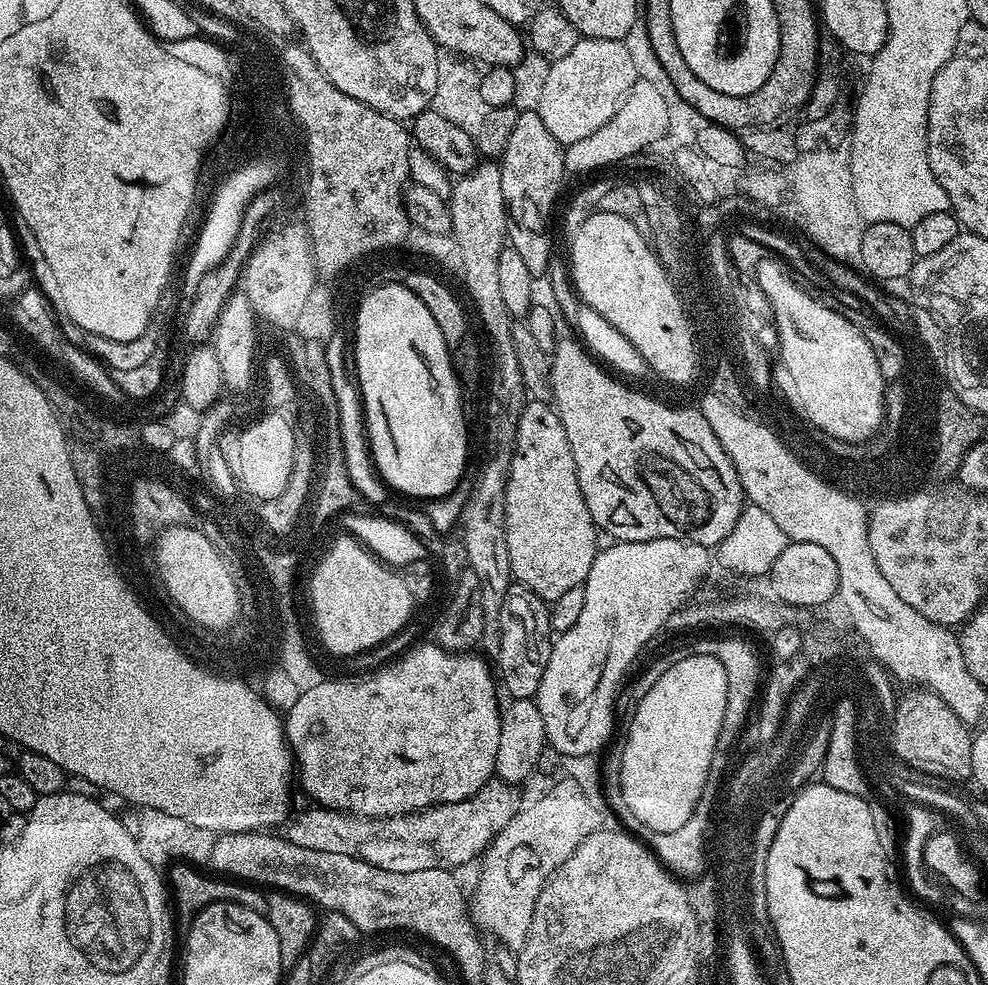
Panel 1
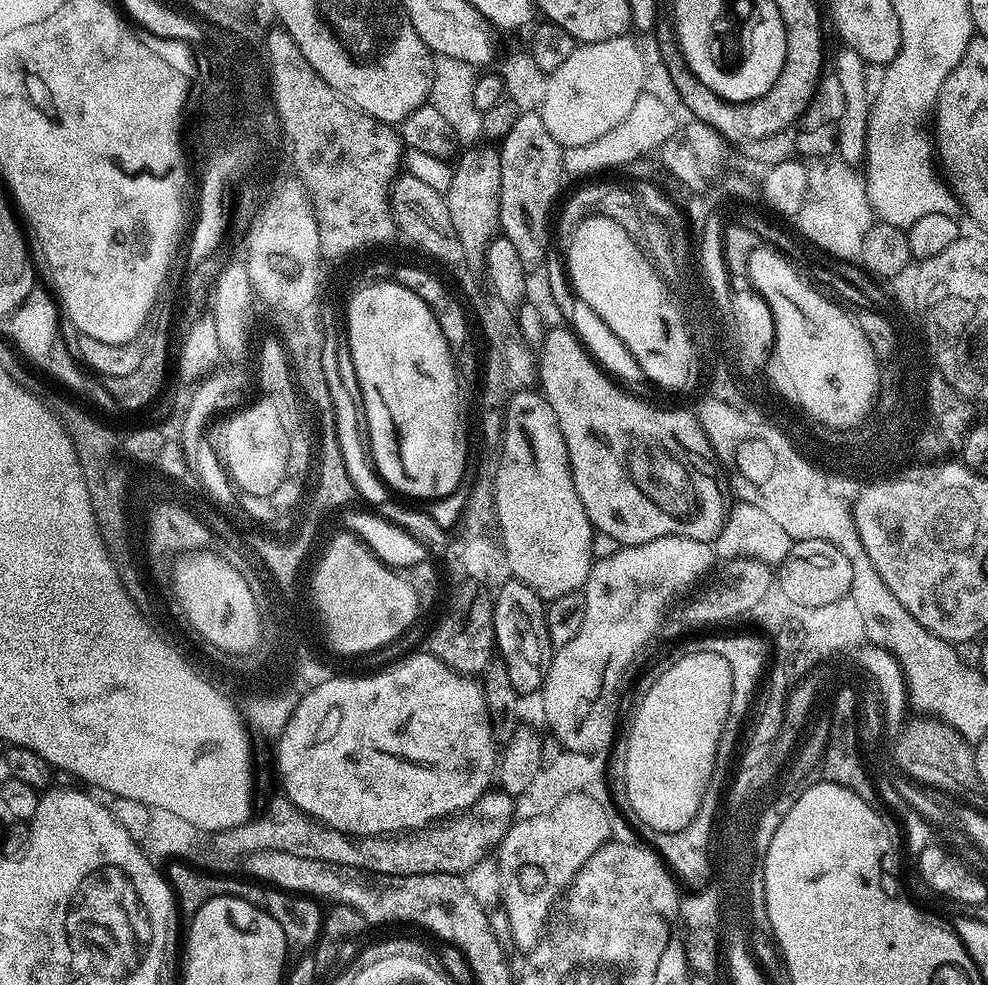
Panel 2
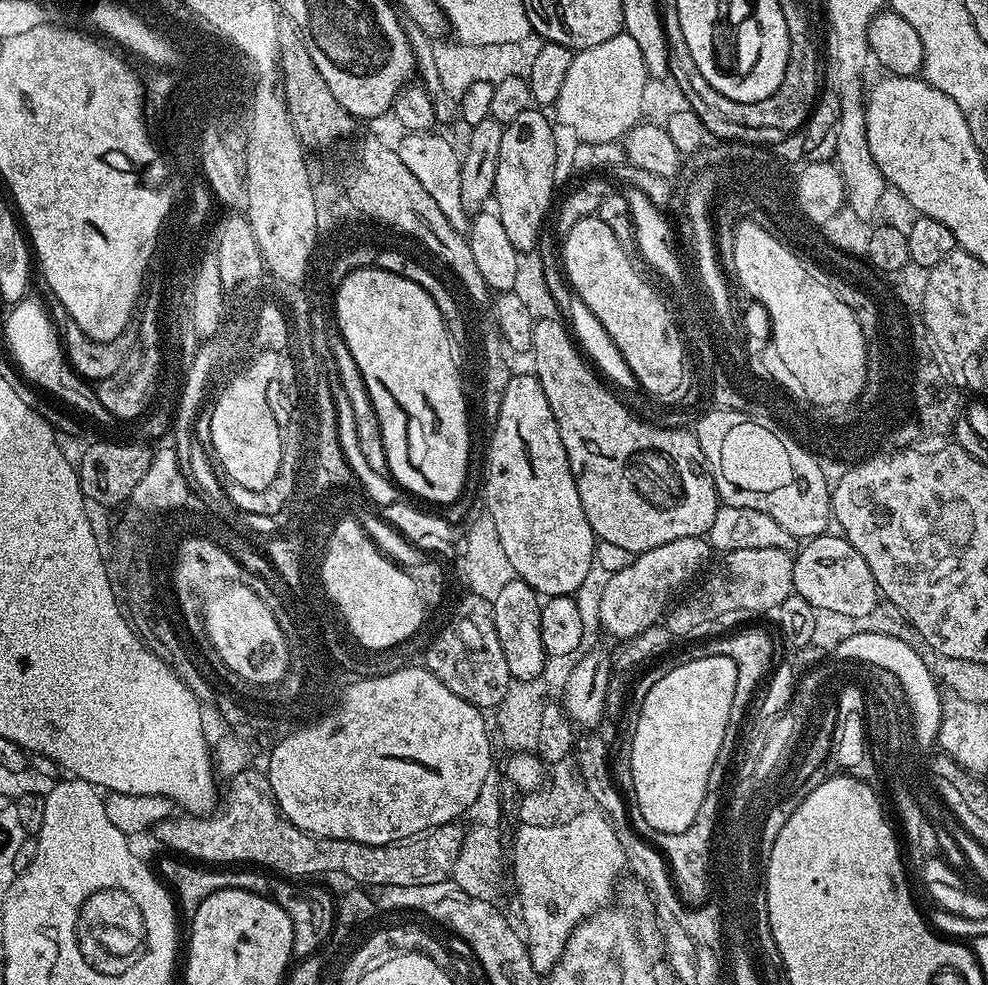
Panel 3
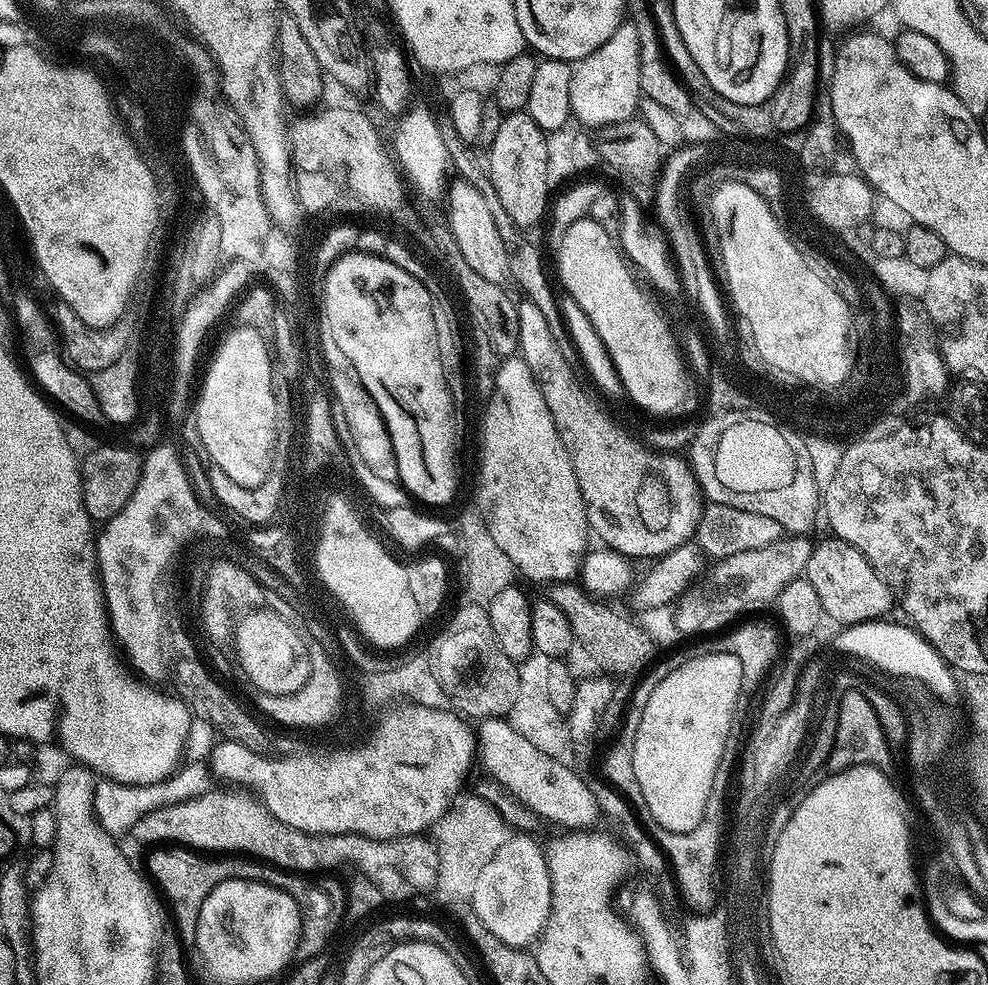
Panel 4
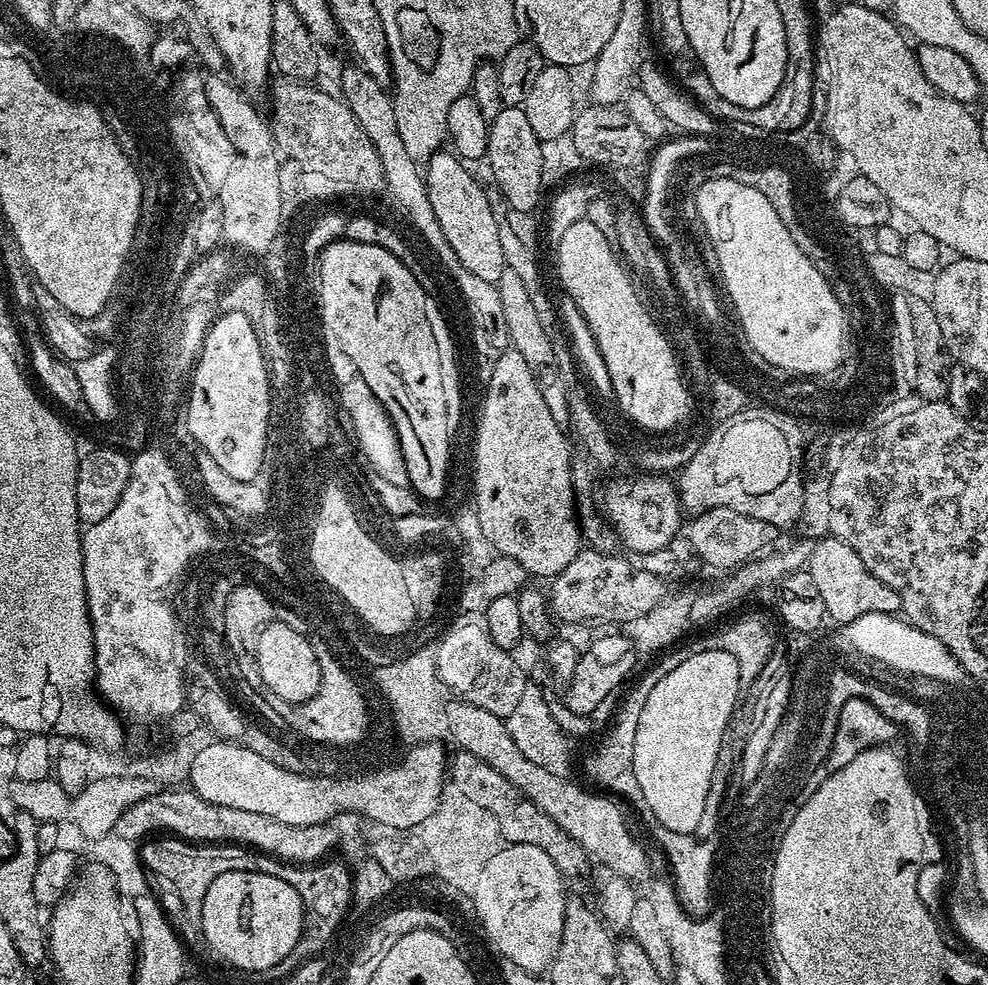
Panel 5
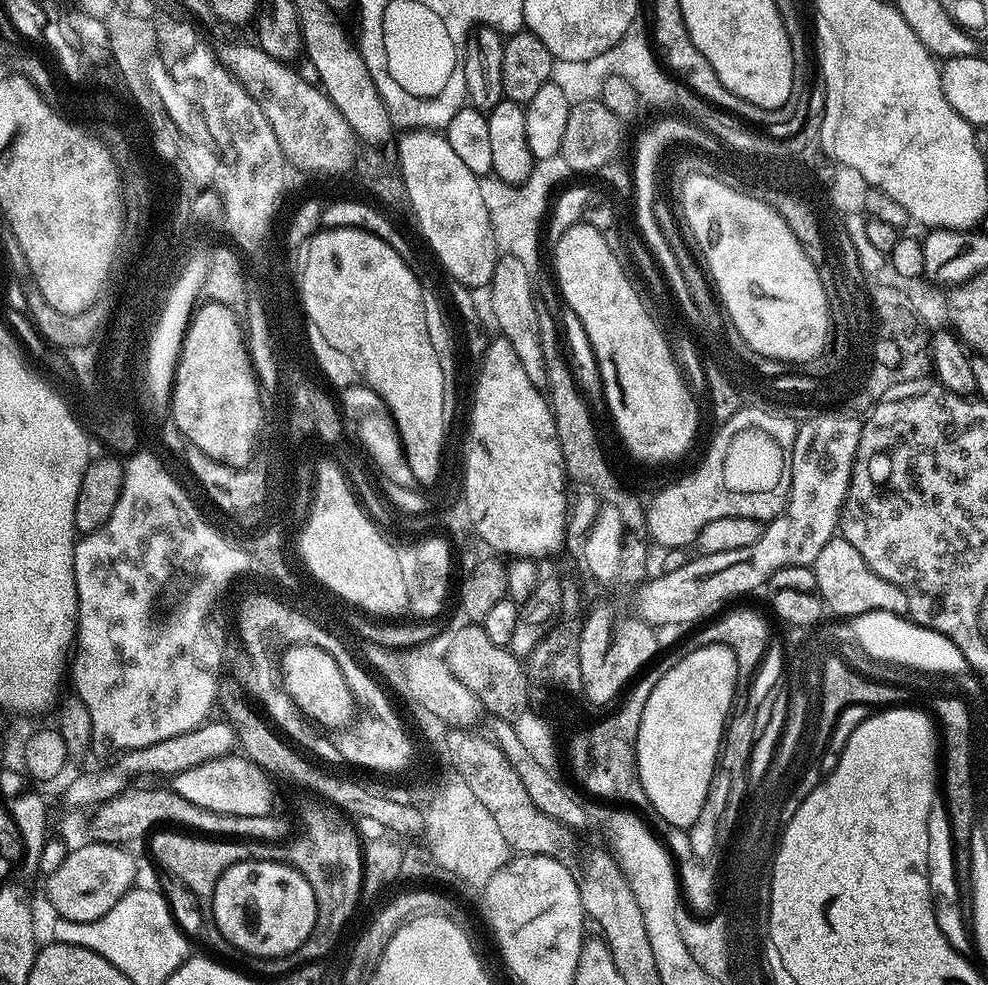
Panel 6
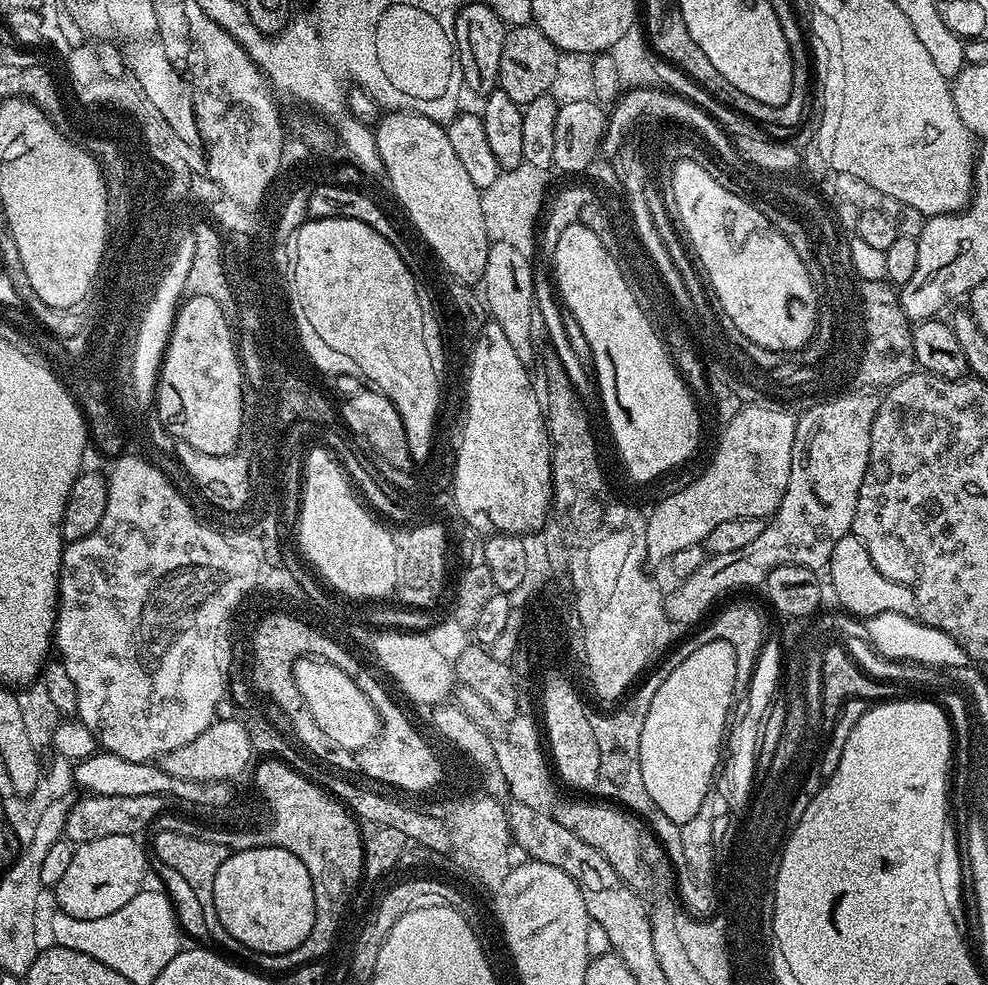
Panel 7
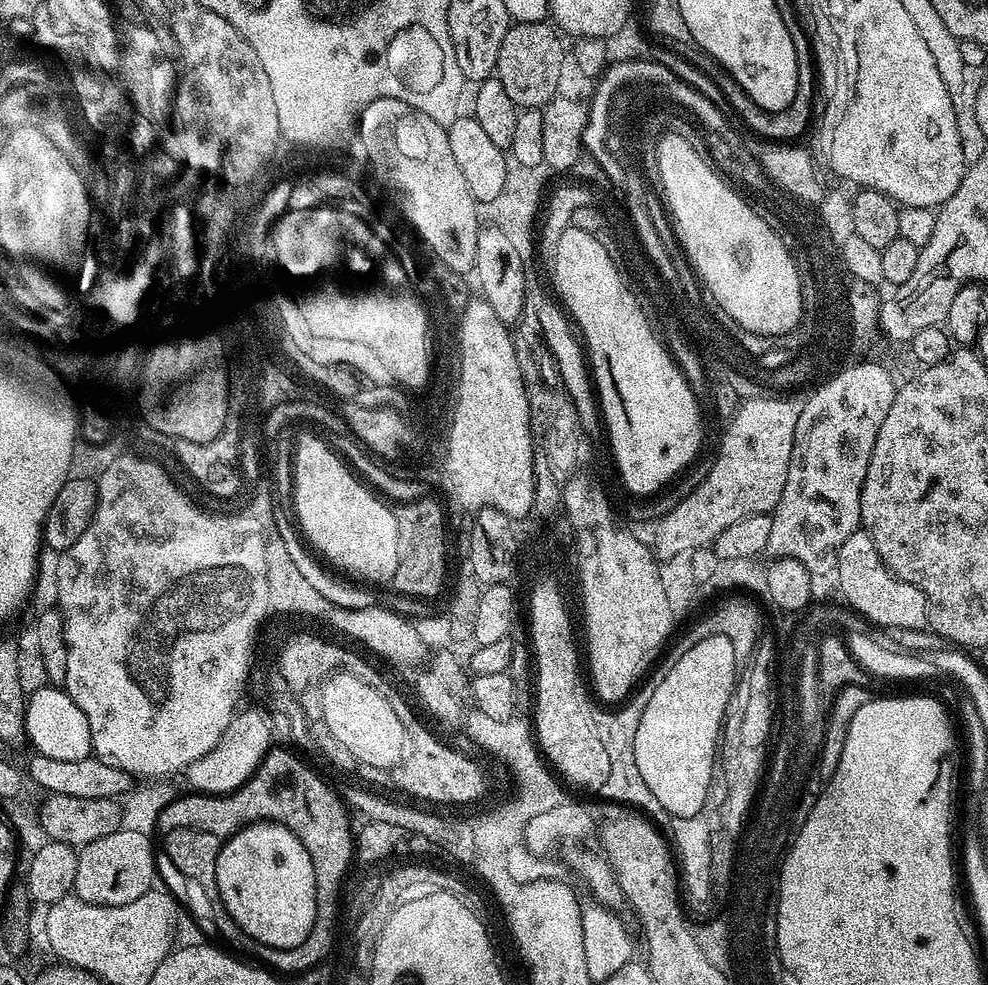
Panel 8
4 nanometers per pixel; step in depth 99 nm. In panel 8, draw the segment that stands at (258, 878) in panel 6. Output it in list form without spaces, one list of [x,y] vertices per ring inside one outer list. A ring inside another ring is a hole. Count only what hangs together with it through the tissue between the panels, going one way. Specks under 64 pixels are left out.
[[[271,822],[247,824],[225,839],[216,863],[216,881],[228,917],[252,940],[271,948],[293,948],[310,934],[316,917],[316,879],[306,846],[289,828]]]

